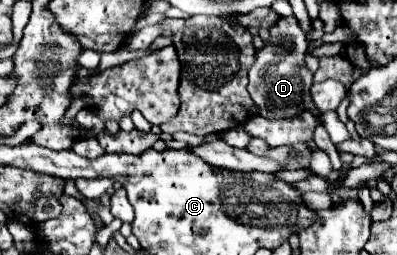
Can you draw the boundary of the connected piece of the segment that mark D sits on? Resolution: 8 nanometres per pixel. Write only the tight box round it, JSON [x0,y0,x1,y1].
[248,17,320,119]

